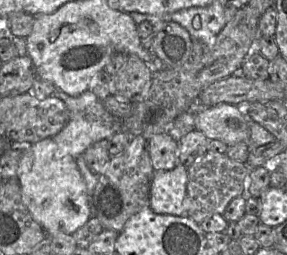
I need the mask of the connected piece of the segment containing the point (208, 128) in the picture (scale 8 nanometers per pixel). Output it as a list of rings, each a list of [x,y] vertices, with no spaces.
[[[220,103],[199,111],[195,115],[195,130],[202,132],[209,140],[220,140],[227,145],[239,142],[249,143],[250,119],[240,111],[237,105]]]

